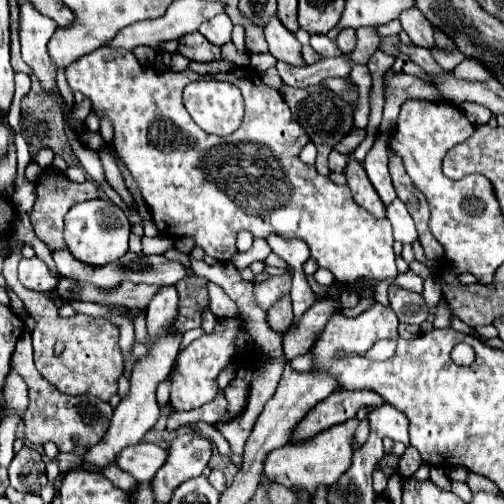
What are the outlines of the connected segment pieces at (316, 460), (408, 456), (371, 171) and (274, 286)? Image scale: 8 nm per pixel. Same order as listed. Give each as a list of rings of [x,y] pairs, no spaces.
[[[352,418],[340,426],[332,426],[328,434],[320,434],[320,438],[312,438],[312,442],[304,442],[304,446],[282,446],[276,452],[266,456],[266,476],[282,486],[290,488],[306,488],[310,494],[320,484],[334,484],[350,466],[352,466],[352,438],[360,420]]]
[[[408,446],[406,452],[400,456],[400,464],[398,464],[398,472],[400,472],[400,476],[410,478],[420,466],[422,466],[422,458],[420,458],[420,454],[414,450],[414,446]]]
[[[378,134],[372,150],[368,152],[368,156],[364,160],[364,170],[386,206],[396,198],[392,180],[388,174],[388,154],[390,154],[388,140],[390,140],[388,134]]]
[[[282,274],[282,276],[270,276],[268,280],[254,284],[254,300],[256,304],[268,312],[276,300],[282,296],[290,294],[290,284],[292,284],[292,274]]]

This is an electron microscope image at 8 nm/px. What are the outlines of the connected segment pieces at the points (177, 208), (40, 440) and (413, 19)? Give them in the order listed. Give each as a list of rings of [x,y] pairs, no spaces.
[[[98,48],[86,56],[82,56],[80,60],[76,60],[74,64],[70,64],[66,68],[66,80],[68,80],[68,86],[72,88],[72,92],[82,92],[90,102],[92,102],[92,110],[96,112],[96,116],[102,120],[102,118],[108,118],[112,122],[112,128],[114,128],[114,142],[112,142],[112,148],[118,152],[118,156],[122,158],[122,162],[126,164],[126,168],[130,170],[134,182],[138,184],[140,188],[140,194],[144,198],[144,202],[148,204],[150,212],[152,212],[152,220],[158,228],[158,232],[162,236],[168,236],[168,238],[182,238],[182,236],[190,236],[194,238],[196,246],[202,248],[208,256],[220,260],[220,262],[228,262],[232,260],[232,256],[236,254],[236,236],[240,230],[248,230],[252,232],[256,238],[266,238],[270,232],[276,232],[280,236],[286,236],[286,238],[302,238],[308,246],[310,246],[310,256],[318,262],[320,268],[326,268],[334,274],[336,282],[344,284],[344,286],[352,286],[356,284],[358,280],[376,280],[376,282],[382,282],[382,280],[390,280],[390,278],[396,278],[398,276],[398,268],[396,268],[396,262],[394,262],[394,252],[392,252],[392,244],[394,244],[394,238],[392,238],[392,226],[388,222],[388,218],[384,220],[376,220],[372,218],[372,214],[368,214],[362,206],[356,206],[356,202],[352,200],[350,196],[350,190],[348,186],[338,186],[334,182],[330,182],[328,178],[320,176],[316,172],[314,166],[306,166],[298,160],[298,152],[308,144],[308,134],[304,132],[304,128],[300,128],[300,124],[292,118],[290,114],[290,108],[288,104],[284,102],[284,98],[278,94],[278,90],[266,86],[262,82],[262,76],[258,72],[254,72],[252,68],[234,68],[232,72],[226,72],[226,74],[218,74],[218,76],[212,76],[212,78],[218,78],[218,80],[226,80],[226,82],[232,82],[236,84],[240,90],[242,90],[242,96],[244,96],[244,102],[246,102],[246,114],[244,114],[244,122],[240,124],[240,128],[230,134],[230,136],[214,136],[214,134],[208,134],[204,132],[194,120],[190,120],[190,114],[186,112],[184,104],[182,104],[182,90],[192,82],[192,80],[198,80],[198,74],[190,68],[182,70],[182,72],[174,72],[174,70],[156,70],[154,66],[142,66],[136,56],[132,52],[116,52],[112,54],[112,50],[104,50]]]
[[[24,331],[16,343],[12,355],[12,368],[20,372],[28,382],[28,398],[30,406],[24,412],[26,438],[34,446],[42,446],[46,442],[54,442],[60,452],[72,452],[76,448],[90,448],[108,430],[108,420],[112,418],[112,406],[96,396],[68,396],[58,392],[52,384],[48,384],[36,370],[31,334]]]
[[[410,8],[410,10],[404,10],[400,12],[398,16],[400,24],[402,24],[402,30],[410,36],[410,40],[416,44],[416,46],[424,46],[424,48],[432,48],[432,24],[428,22],[428,18],[418,10],[418,8]]]

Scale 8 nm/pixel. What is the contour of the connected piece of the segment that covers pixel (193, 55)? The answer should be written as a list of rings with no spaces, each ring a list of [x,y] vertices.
[[[192,32],[186,34],[184,38],[180,38],[180,46],[178,52],[190,60],[196,62],[210,62],[210,60],[222,60],[220,48],[212,46],[200,32]]]

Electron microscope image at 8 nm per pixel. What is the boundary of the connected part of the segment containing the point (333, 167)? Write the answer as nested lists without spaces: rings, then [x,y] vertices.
[[[332,150],[330,158],[328,158],[328,168],[330,168],[330,172],[342,172],[344,166],[346,166],[346,162],[348,162],[348,156]]]

